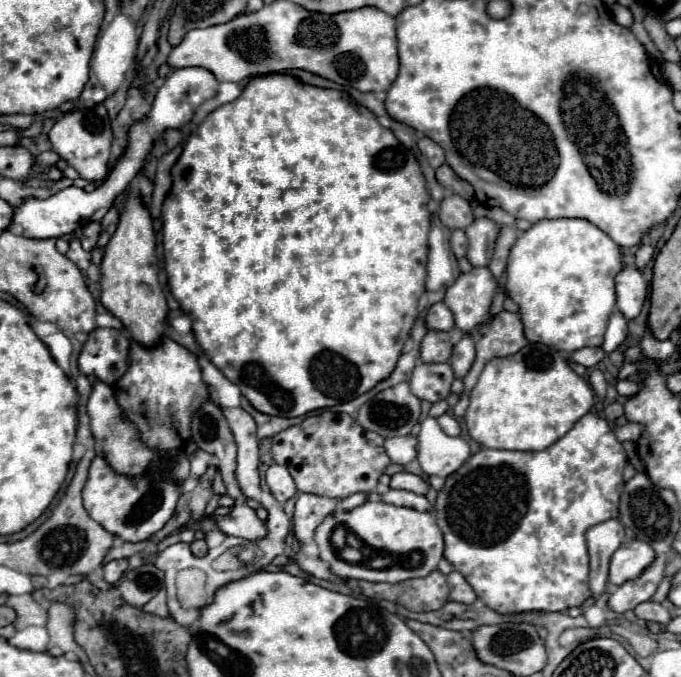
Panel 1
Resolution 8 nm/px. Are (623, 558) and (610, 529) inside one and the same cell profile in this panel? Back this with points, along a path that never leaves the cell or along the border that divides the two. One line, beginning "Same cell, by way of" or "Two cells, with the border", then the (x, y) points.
Two cells, with the border (609, 586), (608, 575), (611, 556), (627, 539)

